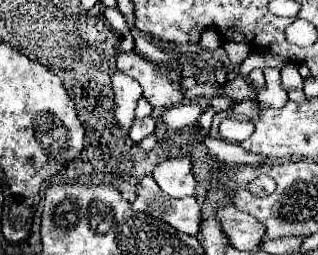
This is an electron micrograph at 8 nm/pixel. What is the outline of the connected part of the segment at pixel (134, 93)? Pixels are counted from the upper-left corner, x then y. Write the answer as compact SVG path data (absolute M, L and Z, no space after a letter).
M113 72L111 84L115 90L115 120L119 122L121 130L127 132L135 118L135 104L141 96L141 86L135 78L127 76L125 72Z

